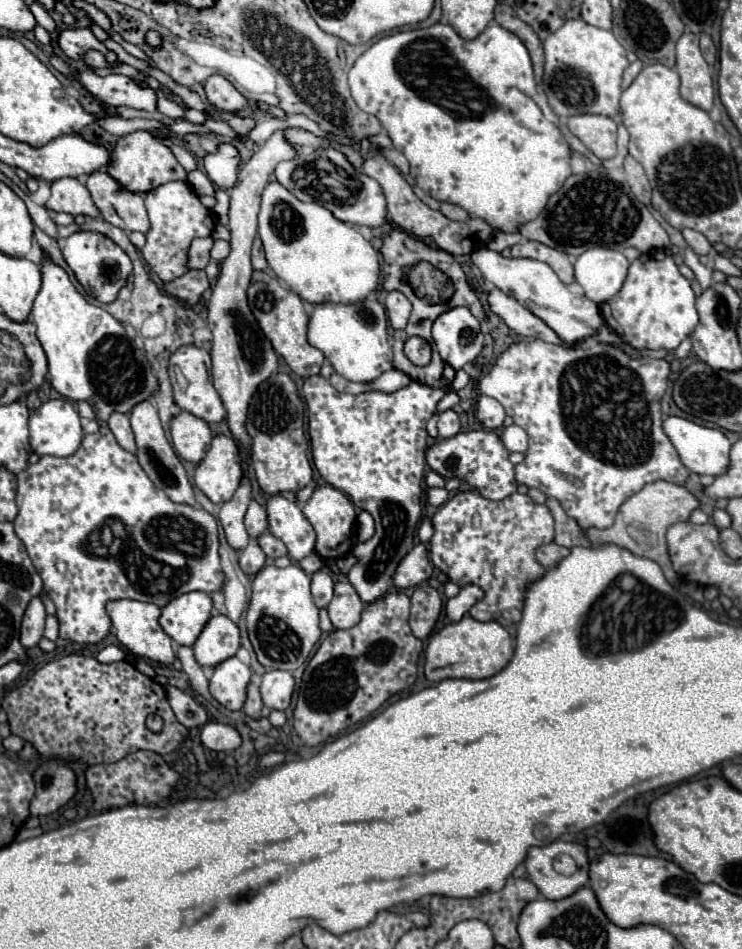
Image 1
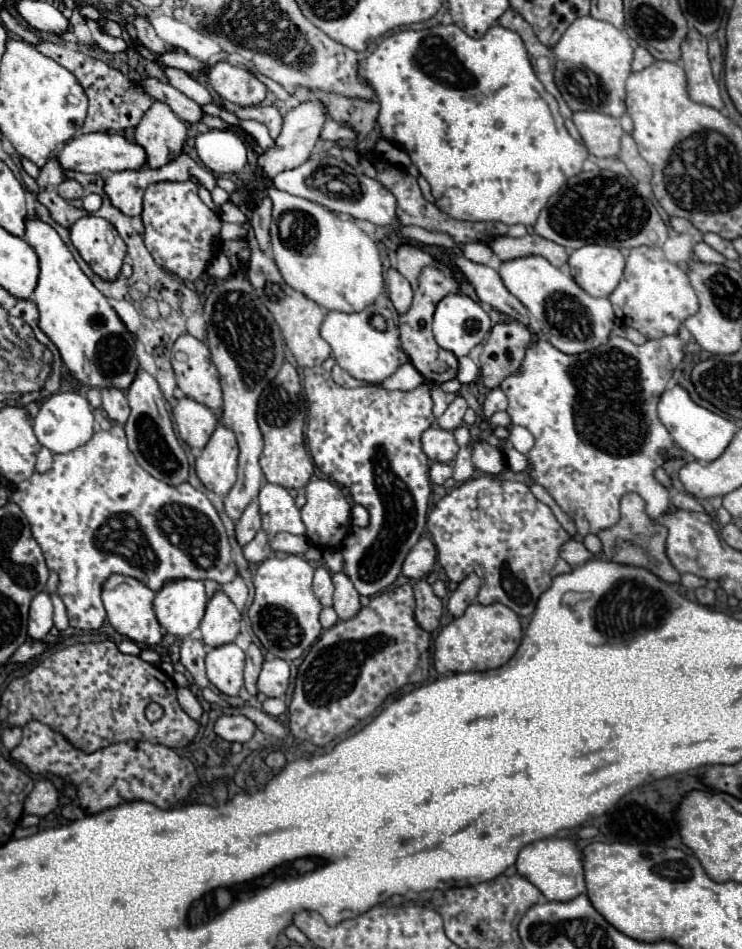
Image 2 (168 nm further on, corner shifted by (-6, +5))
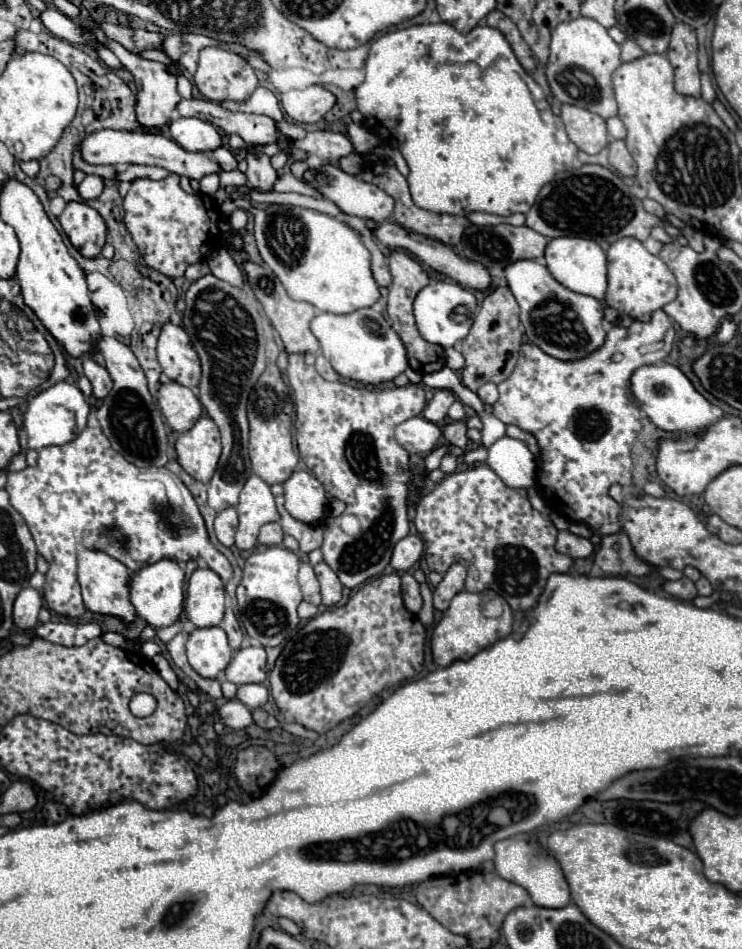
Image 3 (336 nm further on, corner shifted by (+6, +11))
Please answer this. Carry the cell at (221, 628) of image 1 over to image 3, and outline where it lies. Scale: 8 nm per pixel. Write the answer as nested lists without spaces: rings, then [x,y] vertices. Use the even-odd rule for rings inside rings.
[[[199,567],[187,581],[185,615],[197,627],[219,625],[225,613],[225,589],[221,577],[209,567]]]

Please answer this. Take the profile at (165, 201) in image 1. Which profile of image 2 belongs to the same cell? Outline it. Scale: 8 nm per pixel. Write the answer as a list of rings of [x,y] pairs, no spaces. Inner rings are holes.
[[[161,181],[147,187],[143,197],[143,227],[145,247],[153,259],[179,277],[181,281],[197,281],[201,273],[217,255],[219,247],[219,217],[199,199],[197,185],[193,181]]]

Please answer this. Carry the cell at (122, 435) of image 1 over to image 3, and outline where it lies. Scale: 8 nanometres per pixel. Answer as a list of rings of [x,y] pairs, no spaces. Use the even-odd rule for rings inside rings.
[[[87,357],[87,359],[83,361],[83,371],[85,371],[87,379],[89,379],[91,385],[93,385],[93,395],[99,397],[99,399],[103,399],[103,397],[109,393],[109,389],[113,387],[113,379],[111,379],[111,375],[107,373],[107,369],[105,369],[103,365],[99,365],[97,361],[93,361],[93,359]]]

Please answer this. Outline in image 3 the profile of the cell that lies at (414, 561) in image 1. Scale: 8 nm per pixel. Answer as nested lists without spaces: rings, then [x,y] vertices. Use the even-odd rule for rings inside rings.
[[[407,535],[395,545],[391,567],[395,571],[407,571],[421,559],[421,553],[423,553],[423,539],[419,535]]]

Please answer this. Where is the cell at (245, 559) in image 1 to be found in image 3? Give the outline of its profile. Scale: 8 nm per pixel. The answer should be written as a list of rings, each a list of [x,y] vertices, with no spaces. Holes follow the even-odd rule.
[[[251,475],[247,479],[237,505],[237,517],[239,517],[239,527],[235,535],[235,545],[243,551],[251,551],[257,545],[257,535],[261,525],[279,519],[275,497],[269,485],[261,481],[261,477]]]

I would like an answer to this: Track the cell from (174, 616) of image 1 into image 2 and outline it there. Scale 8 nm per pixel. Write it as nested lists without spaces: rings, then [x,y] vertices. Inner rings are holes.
[[[181,579],[177,583],[165,583],[165,587],[157,593],[153,607],[167,633],[187,637],[199,627],[207,603],[209,597],[203,581]]]

